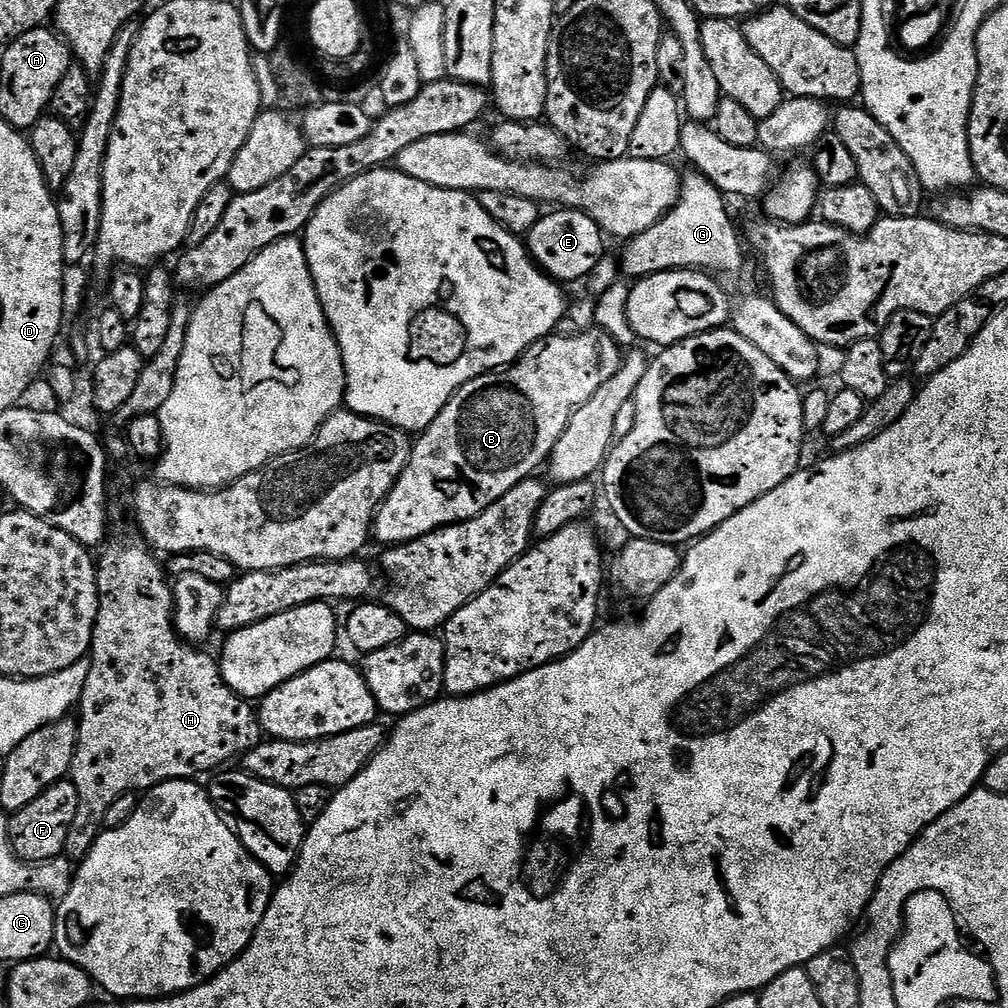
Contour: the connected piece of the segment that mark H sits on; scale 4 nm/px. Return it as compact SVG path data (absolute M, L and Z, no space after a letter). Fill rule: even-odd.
M137 542L137 544L110 544L103 549L105 552L98 556L96 560L96 581L98 582L98 594L100 595L98 618L92 631L90 674L86 674L86 686L82 690L78 705L80 733L78 734L78 746L76 747L70 773L72 785L78 790L78 814L74 818L74 826L70 826L70 834L66 834L66 846L64 847L64 856L72 862L79 862L88 857L94 842L99 838L104 828L106 810L110 810L110 806L117 798L122 798L122 794L127 792L144 794L147 793L148 789L167 780L190 780L200 778L203 772L209 771L208 773L211 773L213 770L223 769L227 765L224 764L227 760L232 760L235 756L236 759L243 757L244 753L249 752L250 749L257 748L266 736L264 729L260 727L260 718L254 711L253 705L245 700L243 696L239 696L222 678L217 657L213 653L211 656L208 652L200 652L204 650L189 644L187 640L183 640L176 633L176 622L172 618L176 609L176 594L173 581L170 579L165 565L164 568L160 565L161 557L143 542Z

